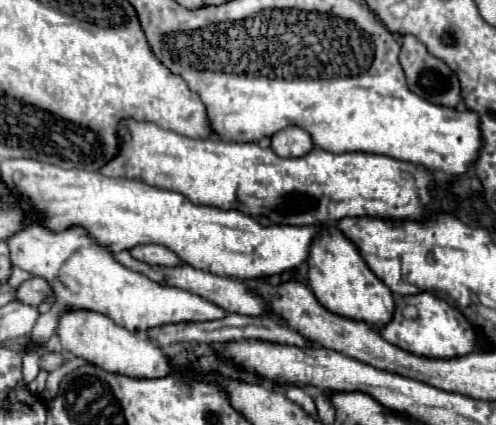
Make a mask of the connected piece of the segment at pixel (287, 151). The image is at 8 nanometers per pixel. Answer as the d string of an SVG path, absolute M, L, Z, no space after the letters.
M286 127L274 133L270 139L272 139L270 147L280 157L302 157L314 147L310 135L302 131L302 127Z

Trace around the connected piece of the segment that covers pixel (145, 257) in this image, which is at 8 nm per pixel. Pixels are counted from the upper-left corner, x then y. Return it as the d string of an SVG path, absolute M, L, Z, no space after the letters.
M142 245L142 247L132 247L130 255L138 261L144 261L148 265L164 265L164 267L174 267L180 265L180 259L174 251L162 245Z

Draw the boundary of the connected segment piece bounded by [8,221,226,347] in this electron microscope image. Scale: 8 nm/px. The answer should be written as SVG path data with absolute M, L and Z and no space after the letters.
M34 221L28 223L20 233L10 237L8 247L12 263L16 267L46 279L56 293L56 303L48 313L38 317L38 323L30 333L30 339L34 339L34 343L42 343L42 347L46 347L48 339L54 335L58 317L66 309L98 311L132 333L146 331L150 327L166 323L214 321L226 315L220 307L202 299L200 295L168 285L158 285L144 277L142 273L122 267L112 257L112 253L96 245L94 239L82 227L72 227L62 233L54 233Z

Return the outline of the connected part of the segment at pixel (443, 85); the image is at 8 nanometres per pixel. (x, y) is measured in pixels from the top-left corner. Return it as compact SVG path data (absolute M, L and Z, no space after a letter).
M402 35L402 51L400 63L406 73L406 81L410 91L416 95L454 107L460 103L460 83L452 79L452 71L438 57L430 55L416 37Z

